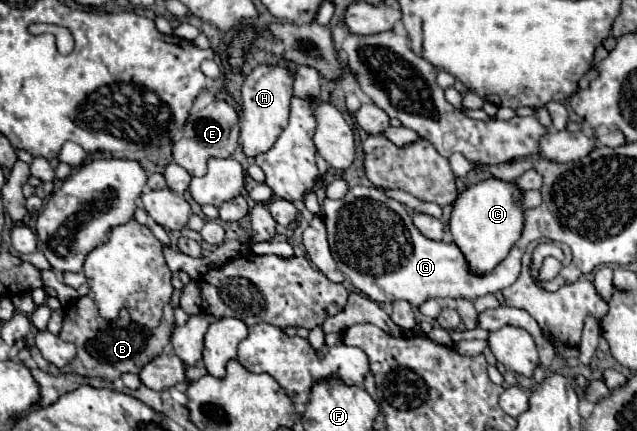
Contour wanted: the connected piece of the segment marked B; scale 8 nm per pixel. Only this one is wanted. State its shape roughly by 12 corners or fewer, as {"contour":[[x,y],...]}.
{"contour":[[90,295],[66,309],[60,337],[76,345],[64,373],[118,379],[170,343],[158,327],[100,321]]}

